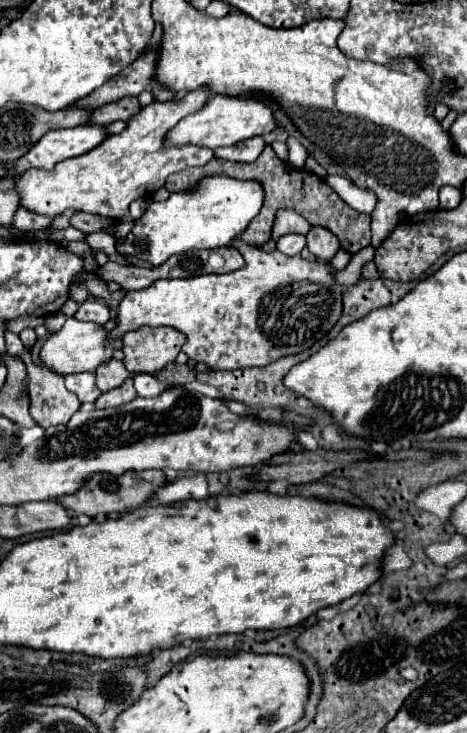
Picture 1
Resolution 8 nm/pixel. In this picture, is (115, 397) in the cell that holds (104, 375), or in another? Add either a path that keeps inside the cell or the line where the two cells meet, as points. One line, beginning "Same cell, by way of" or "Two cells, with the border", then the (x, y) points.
Two cells, with the border (102, 393), (110, 392), (113, 388), (118, 388), (119, 386), (122, 386), (124, 383), (126, 383), (127, 378), (133, 378)

